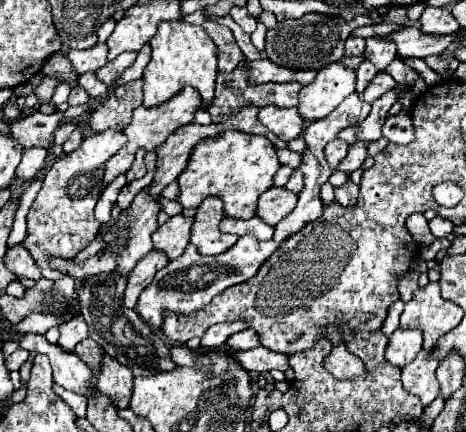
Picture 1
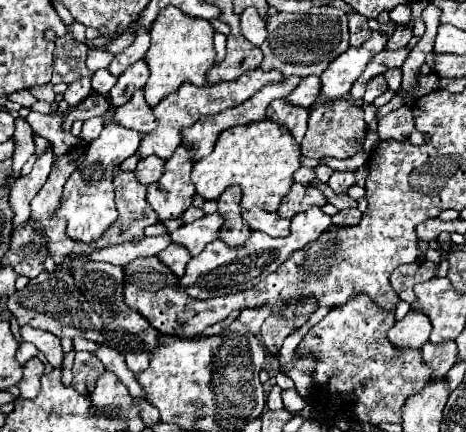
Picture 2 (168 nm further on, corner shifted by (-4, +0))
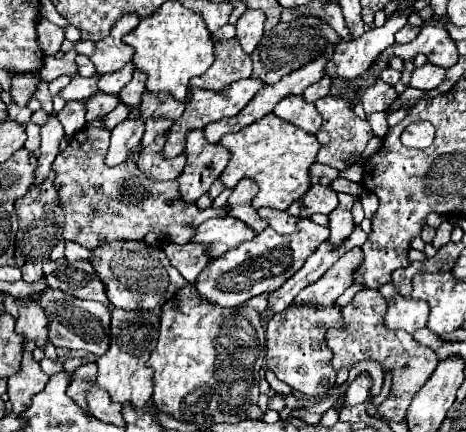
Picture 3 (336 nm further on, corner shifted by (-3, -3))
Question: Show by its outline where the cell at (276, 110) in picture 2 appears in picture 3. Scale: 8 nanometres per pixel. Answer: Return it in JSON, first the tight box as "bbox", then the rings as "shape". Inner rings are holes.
{"bbox":[274,96,322,134],"shape":[[[288,96],[280,100],[274,108],[274,114],[282,120],[288,120],[290,124],[306,130],[308,134],[316,134],[322,126],[322,116],[318,114],[316,106],[310,102],[304,102],[302,96]]]}

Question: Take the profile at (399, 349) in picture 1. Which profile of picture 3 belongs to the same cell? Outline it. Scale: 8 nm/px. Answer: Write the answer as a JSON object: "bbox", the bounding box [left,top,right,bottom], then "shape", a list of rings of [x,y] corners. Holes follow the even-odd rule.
{"bbox":[384,294,428,332],"shape":[[[396,294],[390,302],[388,302],[388,310],[384,316],[384,324],[392,330],[406,330],[406,332],[414,332],[418,328],[424,328],[428,322],[428,302],[424,300],[416,300],[410,296],[400,296]]]}

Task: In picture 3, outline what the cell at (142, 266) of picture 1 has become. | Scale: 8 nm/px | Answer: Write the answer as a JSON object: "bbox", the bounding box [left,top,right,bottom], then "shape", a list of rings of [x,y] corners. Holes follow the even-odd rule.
{"bbox":[160,242,212,282],"shape":[[[190,242],[190,244],[160,244],[160,248],[166,252],[170,264],[188,280],[194,282],[196,276],[200,274],[200,270],[204,270],[204,266],[208,266],[208,262],[212,260],[212,256],[208,256],[208,250],[204,244],[198,242]]]}

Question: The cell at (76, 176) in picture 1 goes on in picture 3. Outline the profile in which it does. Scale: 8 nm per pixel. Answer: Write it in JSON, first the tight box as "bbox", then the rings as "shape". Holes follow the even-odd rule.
{"bbox":[106,118,144,166],"shape":[[[128,118],[112,130],[110,150],[106,156],[108,166],[118,166],[128,158],[132,146],[138,146],[144,136],[144,120],[142,118]]]}

